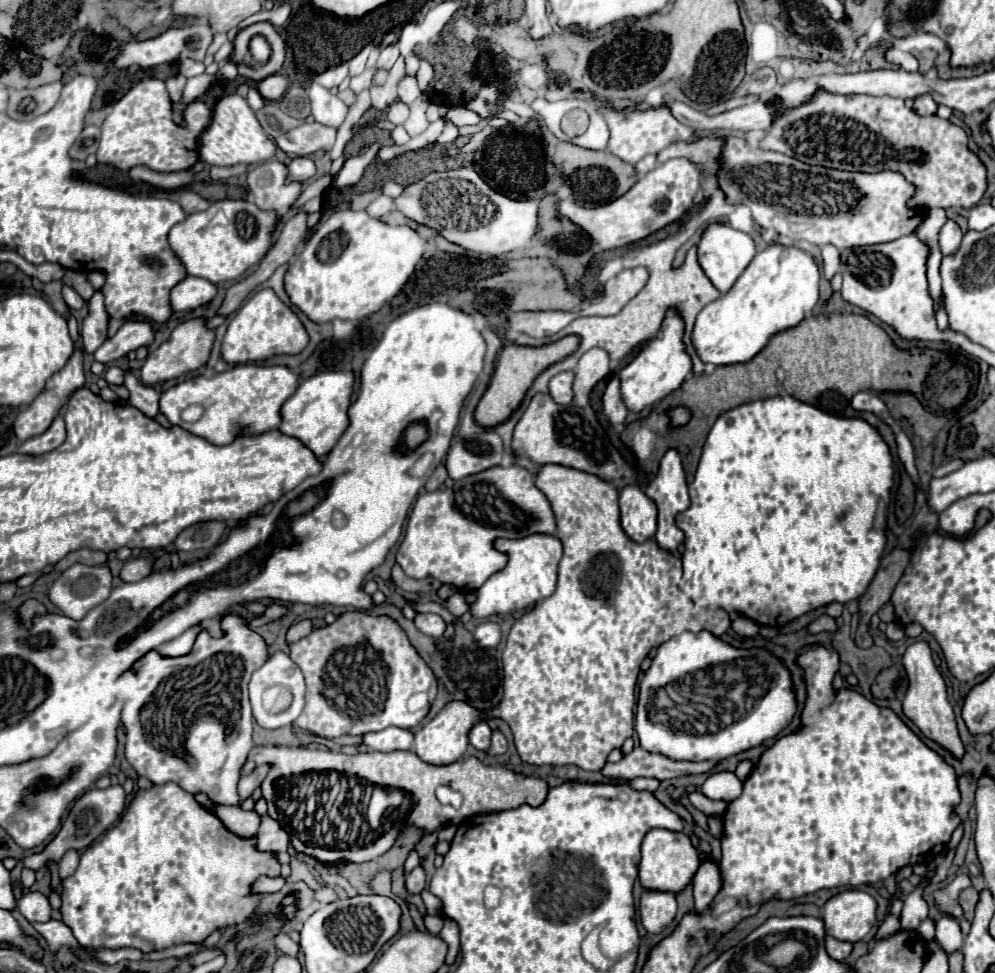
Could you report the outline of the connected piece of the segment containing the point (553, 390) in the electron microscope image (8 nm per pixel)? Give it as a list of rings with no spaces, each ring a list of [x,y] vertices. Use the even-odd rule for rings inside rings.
[[[566,370],[566,372],[556,374],[556,376],[548,382],[550,396],[552,396],[558,404],[570,404],[572,398],[574,398],[572,382],[574,382],[574,372],[572,372],[572,370]]]

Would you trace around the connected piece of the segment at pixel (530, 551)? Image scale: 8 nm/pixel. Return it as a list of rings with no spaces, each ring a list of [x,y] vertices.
[[[534,534],[522,540],[498,540],[496,546],[508,554],[508,564],[502,572],[490,576],[480,590],[476,590],[476,600],[470,604],[470,614],[476,618],[524,610],[548,598],[556,588],[556,568],[562,558],[562,542],[556,536]]]

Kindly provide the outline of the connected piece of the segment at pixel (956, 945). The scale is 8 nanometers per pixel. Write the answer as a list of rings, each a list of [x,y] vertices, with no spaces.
[[[943,916],[938,922],[936,922],[936,936],[934,936],[934,942],[950,956],[954,952],[958,952],[962,948],[962,942],[964,942],[964,936],[958,920],[948,916]]]

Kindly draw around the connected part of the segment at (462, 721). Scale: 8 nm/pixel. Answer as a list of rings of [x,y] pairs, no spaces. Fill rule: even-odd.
[[[450,702],[444,706],[444,710],[432,718],[432,722],[424,724],[414,738],[414,750],[416,754],[428,762],[428,764],[438,764],[438,766],[446,766],[456,762],[458,758],[462,758],[462,754],[468,748],[468,732],[470,732],[470,724],[474,724],[474,716],[472,716],[472,708],[464,702]]]

